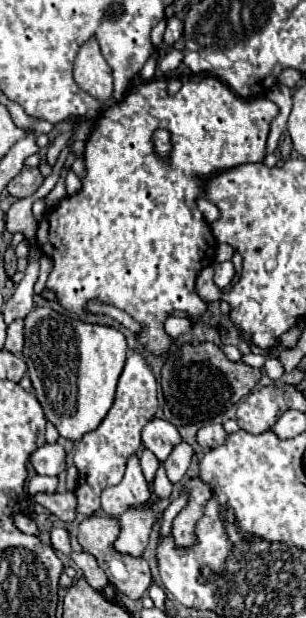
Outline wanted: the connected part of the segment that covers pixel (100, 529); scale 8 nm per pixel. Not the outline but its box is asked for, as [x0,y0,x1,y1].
[79,517,153,599]

